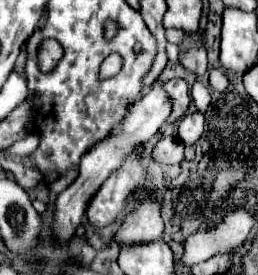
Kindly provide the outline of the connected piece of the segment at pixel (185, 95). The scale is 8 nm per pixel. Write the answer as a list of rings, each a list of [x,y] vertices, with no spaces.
[[[172,78],[166,82],[168,86],[168,92],[174,100],[174,106],[172,106],[172,114],[168,118],[168,122],[174,122],[178,118],[182,118],[186,114],[186,108],[190,104],[190,86],[184,78]]]

